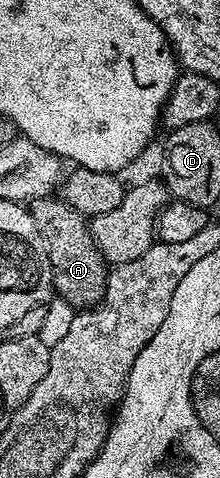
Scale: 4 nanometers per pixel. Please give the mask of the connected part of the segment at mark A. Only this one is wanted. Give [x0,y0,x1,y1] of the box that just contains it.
[30,197,110,307]

